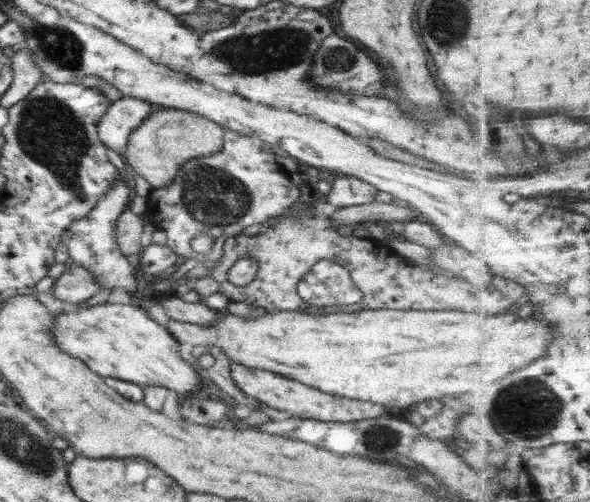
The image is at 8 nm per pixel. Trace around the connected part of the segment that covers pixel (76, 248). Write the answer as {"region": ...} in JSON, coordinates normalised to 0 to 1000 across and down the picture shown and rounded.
{"region":[[[205,353],[195,355],[188,378],[168,396],[168,404],[161,406],[161,414],[151,420],[147,430],[124,442],[112,456],[103,482],[117,496],[124,524],[151,538],[168,558],[171,574],[192,578],[212,574],[222,588],[232,578],[232,568],[244,560],[244,554],[234,530],[219,524],[215,510],[205,504],[197,480],[197,440],[220,400],[219,392],[222,392],[222,376]]]}

